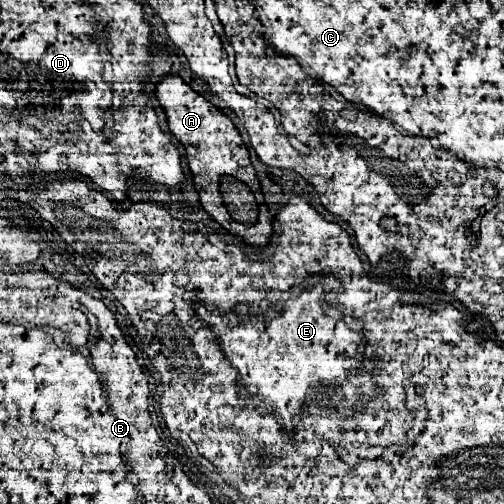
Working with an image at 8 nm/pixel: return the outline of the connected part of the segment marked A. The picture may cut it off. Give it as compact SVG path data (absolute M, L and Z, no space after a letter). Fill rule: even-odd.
M174 74L164 76L156 84L156 92L154 94L156 94L160 106L164 108L166 118L168 118L168 130L186 148L186 160L188 160L190 172L194 176L194 188L200 194L202 208L218 224L222 224L230 234L242 236L244 242L248 242L252 246L266 246L272 230L258 230L258 228L272 228L272 216L270 216L270 212L266 208L264 208L264 220L260 216L256 216L256 222L254 224L240 224L240 222L232 220L232 216L228 212L228 208L234 210L234 206L242 206L242 204L254 202L254 196L256 196L258 202L262 202L260 182L256 178L254 166L252 166L250 156L248 156L248 150L246 150L246 146L244 146L244 142L240 138L240 132L236 130L236 126L232 124L232 120L228 116L224 116L204 96L200 96L198 92L194 92L180 76L174 76ZM224 174L228 174L228 178ZM220 176L224 176L224 178L220 180ZM230 176L234 176L234 178L230 178Z

